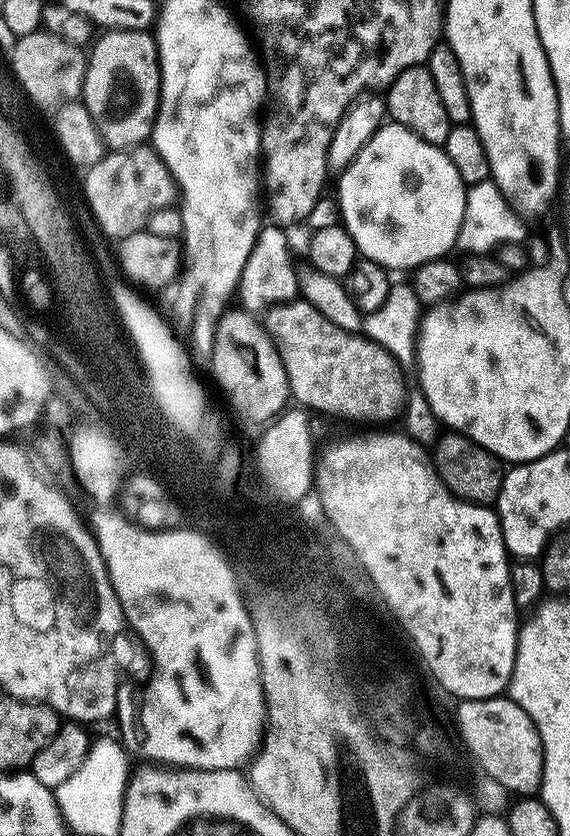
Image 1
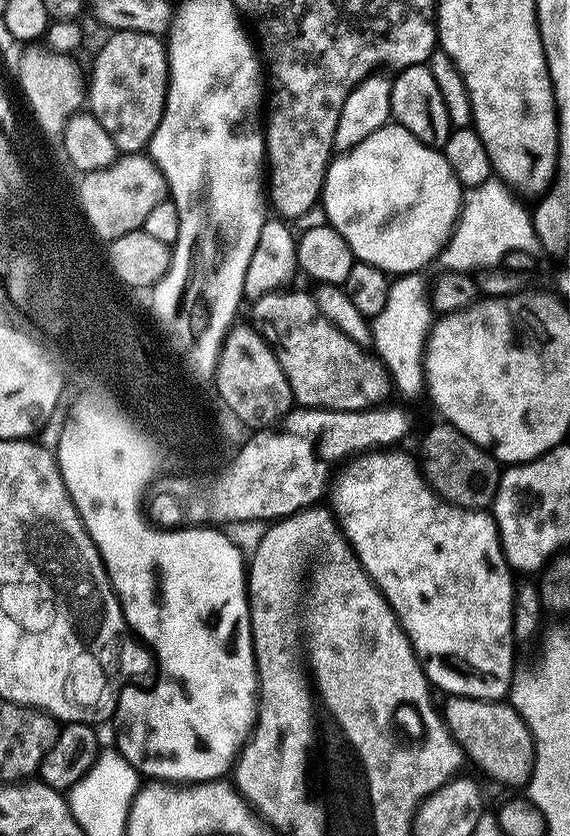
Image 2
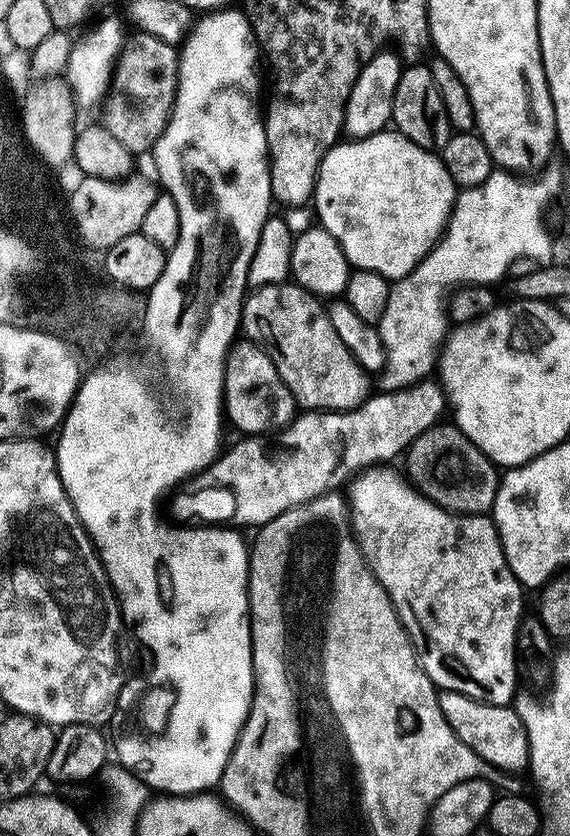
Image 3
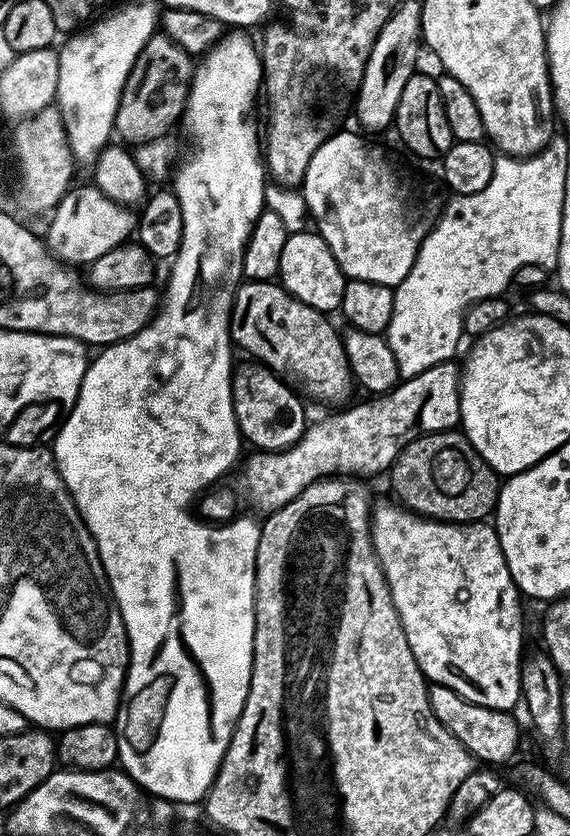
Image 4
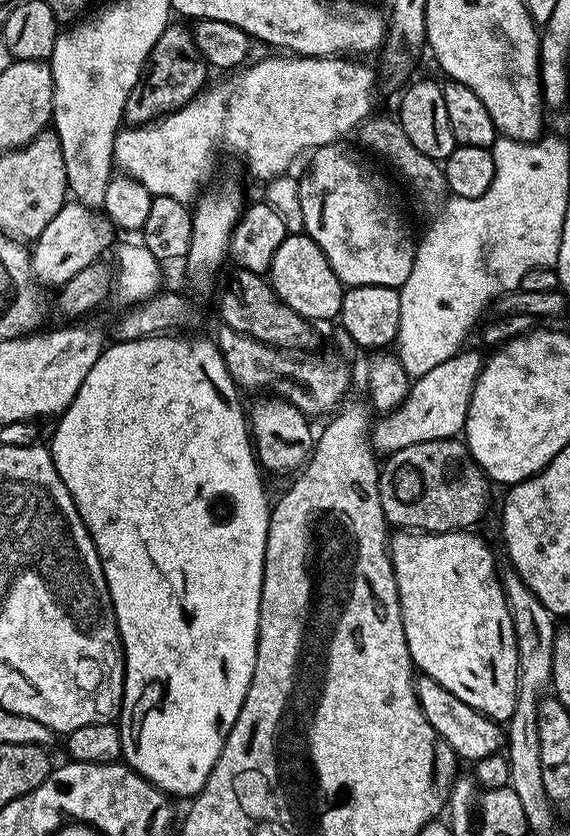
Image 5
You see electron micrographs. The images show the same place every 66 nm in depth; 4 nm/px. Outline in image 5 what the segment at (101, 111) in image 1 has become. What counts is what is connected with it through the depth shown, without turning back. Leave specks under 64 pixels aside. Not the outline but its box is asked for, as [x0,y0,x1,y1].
[123,22,210,125]

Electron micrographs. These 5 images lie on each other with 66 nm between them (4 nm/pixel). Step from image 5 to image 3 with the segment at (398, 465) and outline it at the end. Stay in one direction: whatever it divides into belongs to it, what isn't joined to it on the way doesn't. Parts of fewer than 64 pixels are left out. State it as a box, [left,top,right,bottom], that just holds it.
[406,422,501,516]

